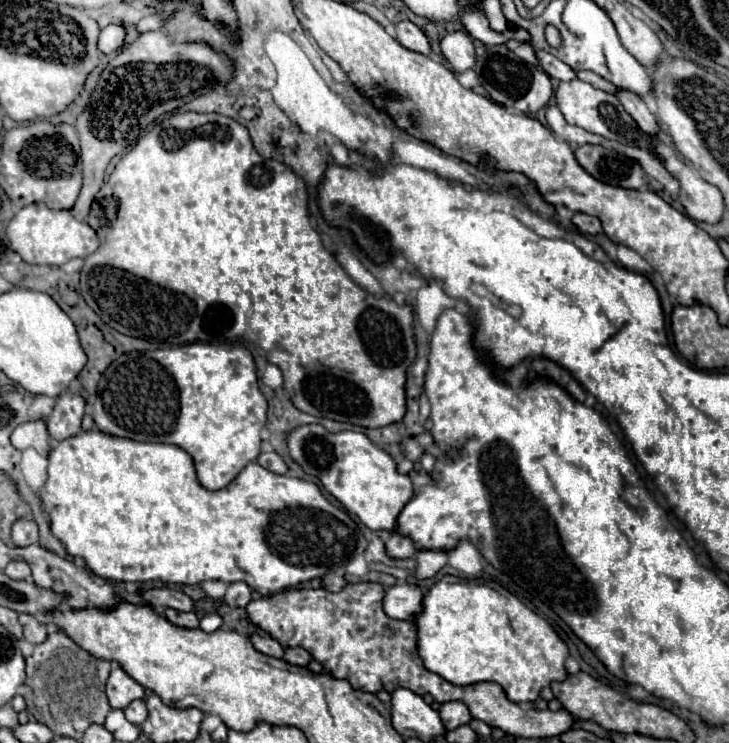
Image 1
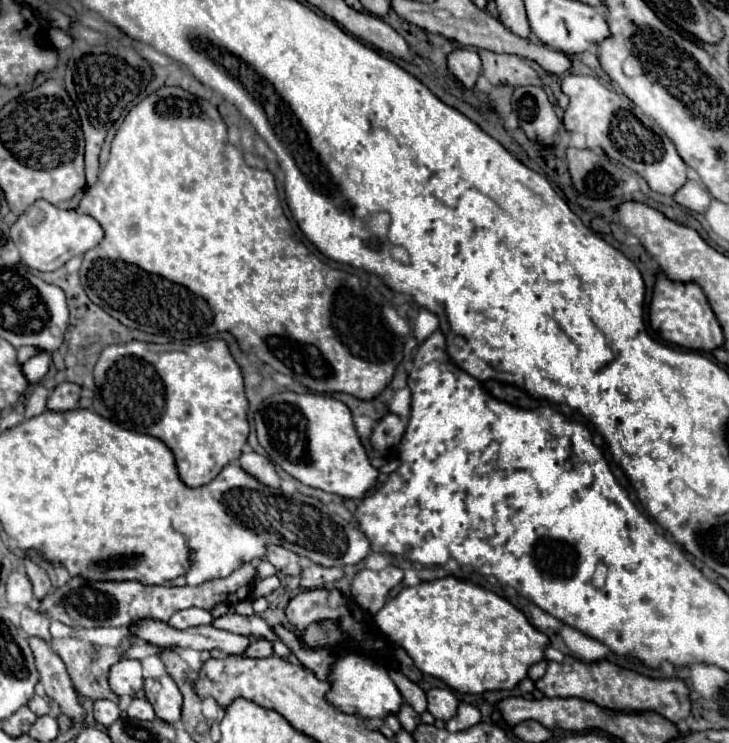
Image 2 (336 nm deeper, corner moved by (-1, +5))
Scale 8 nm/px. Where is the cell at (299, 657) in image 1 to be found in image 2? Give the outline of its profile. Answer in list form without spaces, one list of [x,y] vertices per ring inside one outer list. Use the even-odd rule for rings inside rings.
[[[253,639],[251,647],[247,647],[247,651],[245,651],[243,655],[247,655],[247,657],[257,657],[257,659],[261,659],[261,657],[271,657],[271,655],[273,655],[273,643],[267,641],[267,639]]]

